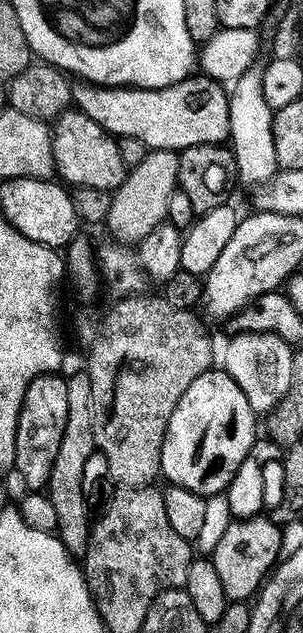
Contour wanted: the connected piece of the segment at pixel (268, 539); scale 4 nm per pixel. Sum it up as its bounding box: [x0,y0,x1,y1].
[209,517,284,600]

